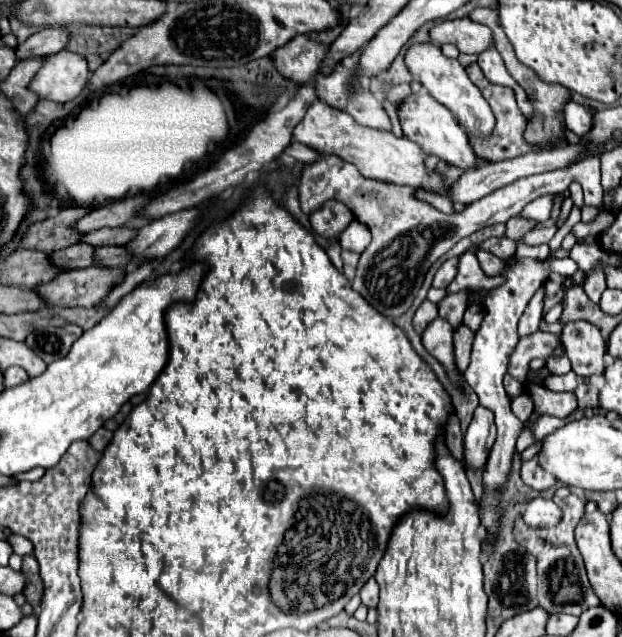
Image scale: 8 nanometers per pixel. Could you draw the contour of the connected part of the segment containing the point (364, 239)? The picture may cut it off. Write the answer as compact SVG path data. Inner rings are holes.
M352 222L338 238L342 250L352 250L352 252L362 252L370 244L370 230L362 222Z

